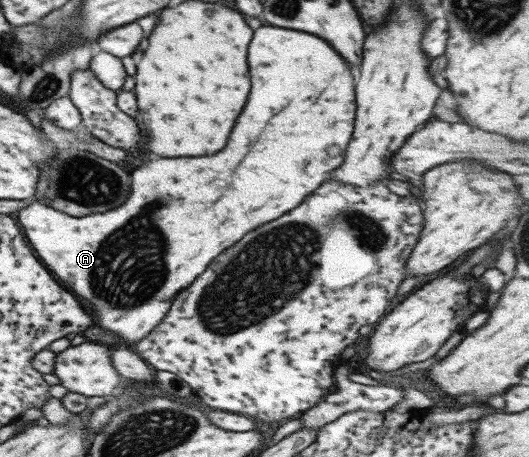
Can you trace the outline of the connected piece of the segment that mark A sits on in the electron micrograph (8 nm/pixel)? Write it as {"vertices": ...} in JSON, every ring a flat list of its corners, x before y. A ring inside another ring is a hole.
{"vertices":[[262,23,257,29,253,30,253,37,247,49,247,65,249,65,249,77,251,77,251,91,247,97,247,103,243,107,243,113,237,117,233,131,229,135,227,145,217,151,215,155,203,155,197,159,155,159,147,161,141,167,131,167,131,193,125,199,121,207,110,209,105,213,89,213,83,217,71,217,62,211,57,211,51,206,45,206,39,203,30,203,25,209,17,210,17,223,20,223,21,229,28,245,35,252,43,266,46,267,53,278,59,284,73,293,75,297,87,301,83,303,89,315,93,315,94,325,101,327,104,331,111,331,117,335,116,345,124,346,131,343,137,343,143,339,159,322,164,318,165,312,169,309,173,298,182,289,185,289,189,283,207,267,207,263,217,257,223,249,233,245,241,235,259,227,261,223,267,223,271,219,277,219,280,215,291,211,301,202,305,201,309,194,321,185,321,183,330,180,331,173,343,163,344,151,351,129,353,129,354,113,356,108,354,96,354,82,356,74,350,70,350,65,333,49,329,43,323,39,315,37,309,32,297,31,292,29,280,28,277,26]]}

